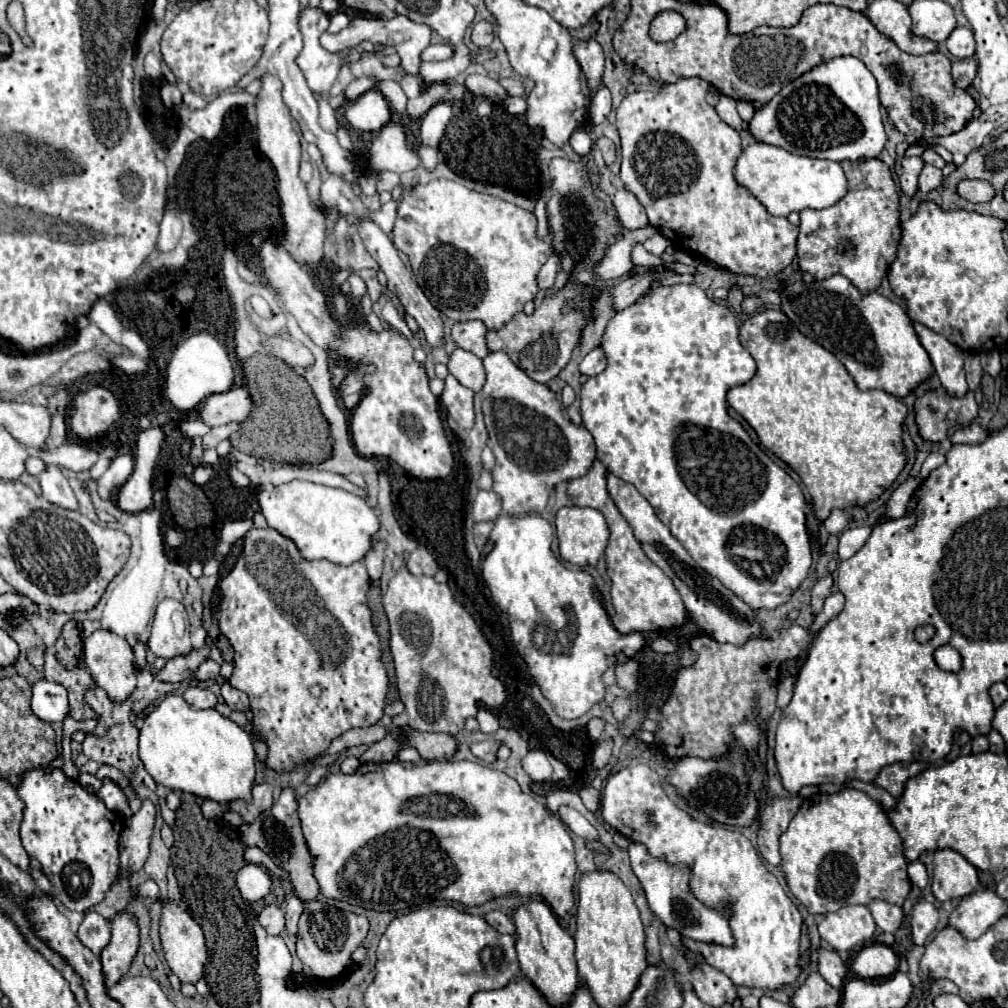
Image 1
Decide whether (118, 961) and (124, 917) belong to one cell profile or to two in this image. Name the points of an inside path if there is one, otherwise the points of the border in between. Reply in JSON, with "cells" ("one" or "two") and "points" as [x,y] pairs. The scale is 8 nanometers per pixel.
{"cells":"one","points":[[132,936]]}

